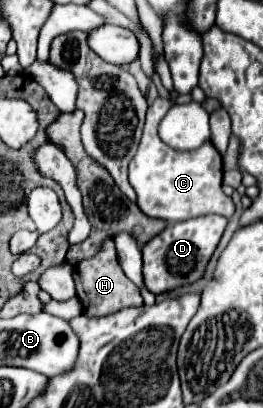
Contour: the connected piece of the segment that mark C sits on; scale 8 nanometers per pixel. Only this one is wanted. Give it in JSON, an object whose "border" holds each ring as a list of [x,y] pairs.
{"border":[[[157,98],[149,106],[139,150],[129,164],[129,182],[137,194],[137,206],[149,218],[159,218],[169,224],[205,214],[219,214],[225,218],[233,216],[235,212],[233,200],[225,196],[221,190],[223,184],[221,154],[211,142],[189,152],[177,152],[169,148],[157,134],[157,126],[163,118],[163,106],[171,106],[171,102]]]}

